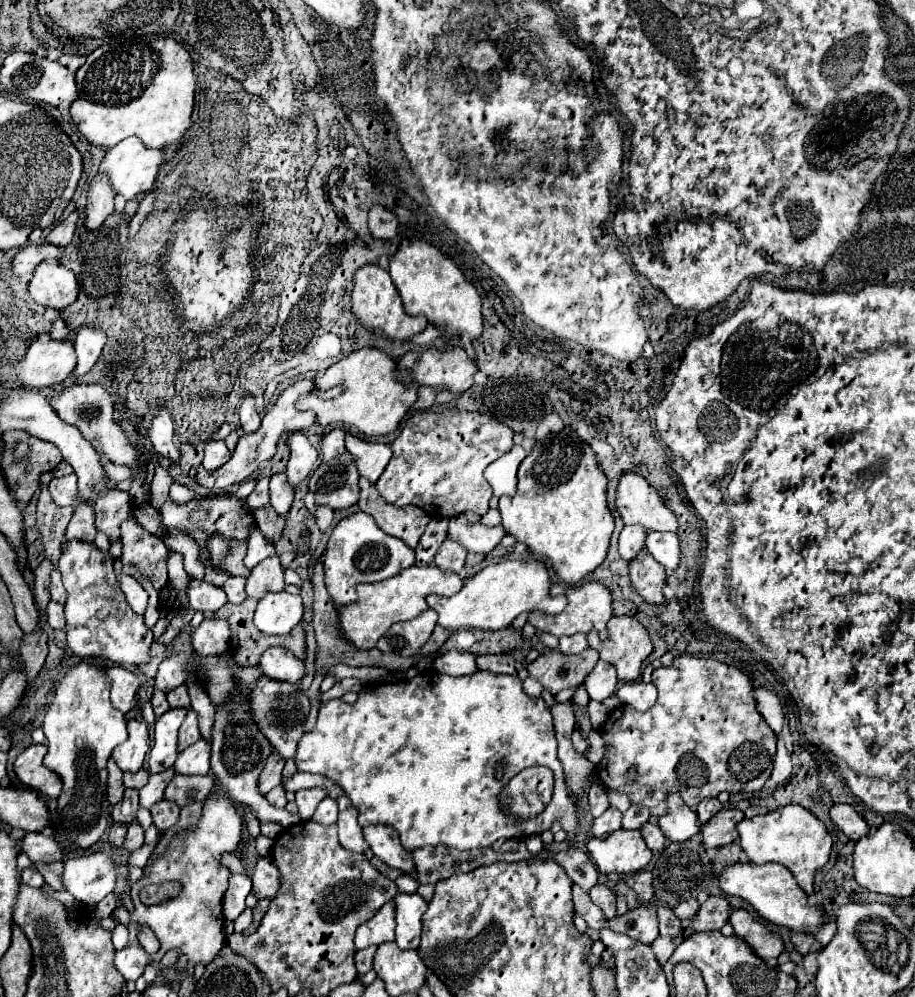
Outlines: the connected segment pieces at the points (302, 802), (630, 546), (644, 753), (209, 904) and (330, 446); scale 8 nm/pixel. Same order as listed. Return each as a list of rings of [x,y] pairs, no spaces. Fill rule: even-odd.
[[[303,789],[303,791],[297,791],[295,795],[295,803],[299,807],[299,817],[301,821],[309,821],[319,805],[321,799],[325,799],[327,793],[321,791],[321,789]]]
[[[625,525],[621,535],[619,535],[619,555],[625,561],[631,561],[639,549],[643,549],[643,539],[645,539],[645,527],[641,525]]]
[[[679,655],[671,667],[653,671],[653,685],[659,691],[659,699],[649,711],[639,713],[633,707],[619,705],[599,727],[605,741],[605,755],[597,767],[597,775],[605,787],[625,793],[631,803],[647,807],[657,817],[665,813],[665,797],[669,793],[681,793],[683,801],[695,809],[699,801],[717,797],[721,791],[753,793],[765,785],[773,771],[777,737],[757,711],[751,695],[753,685],[743,671],[715,659]],[[631,765],[637,767],[639,777],[635,783],[625,783],[625,773]]]
[[[219,793],[209,795],[203,803],[203,815],[199,825],[191,831],[179,833],[171,841],[167,853],[159,857],[137,883],[133,883],[131,899],[135,911],[131,913],[129,945],[115,953],[115,967],[119,969],[119,973],[123,973],[125,981],[137,981],[137,977],[143,975],[145,965],[149,961],[161,961],[169,949],[179,949],[183,955],[189,957],[191,965],[195,963],[209,965],[217,955],[217,951],[221,951],[221,947],[225,945],[223,937],[225,919],[221,899],[227,889],[227,879],[231,871],[227,867],[221,867],[217,863],[217,857],[221,853],[233,853],[237,849],[237,843],[241,839],[241,825],[243,819],[239,817],[233,803],[225,795]],[[195,865],[201,865],[201,869],[197,869]],[[163,881],[181,881],[183,885],[181,893],[175,899],[169,899],[167,903],[161,905],[143,905],[139,899],[139,891],[149,883],[163,883]],[[143,925],[149,927],[161,943],[161,949],[155,955],[147,955],[137,939],[135,931]]]
[[[333,429],[323,437],[323,447],[321,447],[321,461],[331,461],[333,457],[345,453],[345,443],[343,443],[345,431],[343,429]]]

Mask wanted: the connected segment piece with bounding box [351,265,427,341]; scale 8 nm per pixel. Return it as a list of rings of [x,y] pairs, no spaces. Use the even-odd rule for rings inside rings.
[[[363,265],[355,271],[353,277],[353,315],[357,323],[369,331],[369,333],[381,333],[385,339],[399,339],[399,341],[409,341],[413,335],[419,335],[427,325],[425,317],[409,317],[403,311],[403,301],[385,269],[379,265]]]

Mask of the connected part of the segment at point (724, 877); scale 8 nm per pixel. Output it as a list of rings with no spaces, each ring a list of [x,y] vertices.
[[[733,863],[725,865],[719,875],[719,889],[727,897],[741,897],[753,905],[753,909],[769,923],[787,927],[791,931],[815,933],[817,927],[823,923],[823,911],[819,907],[807,905],[805,891],[797,885],[795,877],[779,863]]]

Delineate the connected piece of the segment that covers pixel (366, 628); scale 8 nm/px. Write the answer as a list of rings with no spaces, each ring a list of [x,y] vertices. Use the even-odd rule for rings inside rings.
[[[411,565],[409,569],[401,571],[399,575],[379,581],[379,583],[363,583],[357,585],[357,595],[359,599],[351,605],[339,607],[339,629],[341,635],[353,643],[357,649],[373,649],[377,639],[397,621],[409,621],[413,619],[419,611],[427,609],[425,597],[431,593],[437,595],[453,595],[461,589],[463,581],[455,573],[445,573],[441,569],[433,567],[417,567]]]

